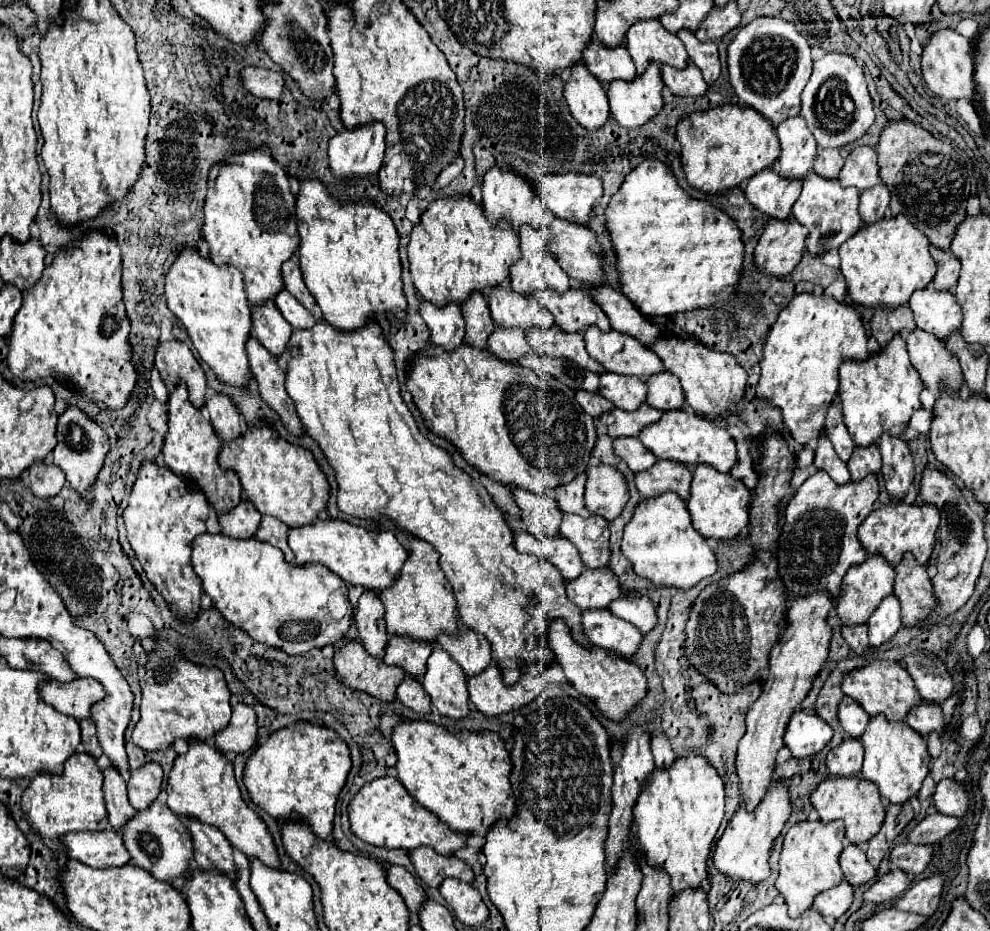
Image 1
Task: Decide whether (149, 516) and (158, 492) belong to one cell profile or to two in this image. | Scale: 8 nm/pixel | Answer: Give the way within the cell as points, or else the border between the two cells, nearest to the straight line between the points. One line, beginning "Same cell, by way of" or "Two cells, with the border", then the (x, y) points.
Same cell, by way of (150, 495)

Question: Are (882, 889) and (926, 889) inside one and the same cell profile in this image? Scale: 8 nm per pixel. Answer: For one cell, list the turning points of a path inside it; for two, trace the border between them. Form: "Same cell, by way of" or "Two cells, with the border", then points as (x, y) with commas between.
Two cells, with the border (892, 905), (892, 903), (895, 902), (895, 900), (898, 900), (911, 887), (911, 882), (913, 880)

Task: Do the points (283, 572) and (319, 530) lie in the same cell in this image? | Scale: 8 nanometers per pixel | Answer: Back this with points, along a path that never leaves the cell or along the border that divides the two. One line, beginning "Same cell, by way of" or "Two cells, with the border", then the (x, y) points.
Two cells, with the border (294, 562), (297, 566), (323, 565), (331, 569), (332, 573), (340, 577), (348, 586)

